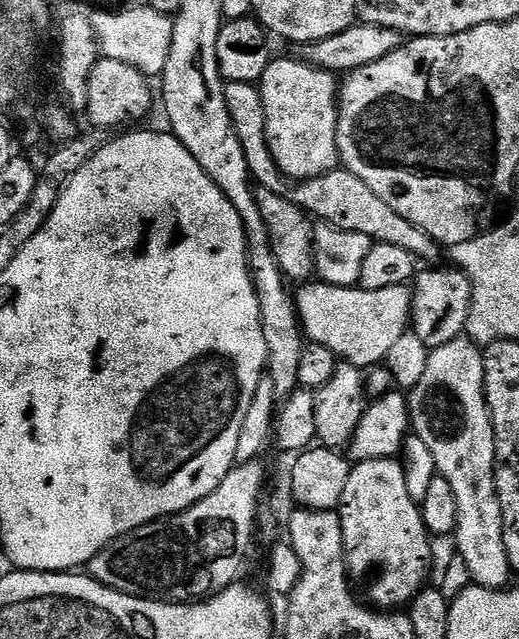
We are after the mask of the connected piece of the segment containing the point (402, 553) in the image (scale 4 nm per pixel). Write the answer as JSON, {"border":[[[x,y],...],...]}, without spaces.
{"border":[[[385,458],[353,463],[344,487],[340,513],[342,543],[346,549],[346,573],[357,593],[374,608],[405,607],[427,585],[428,575],[431,573],[432,535],[424,524],[419,503],[414,502],[408,492],[401,461],[398,458]]]}

